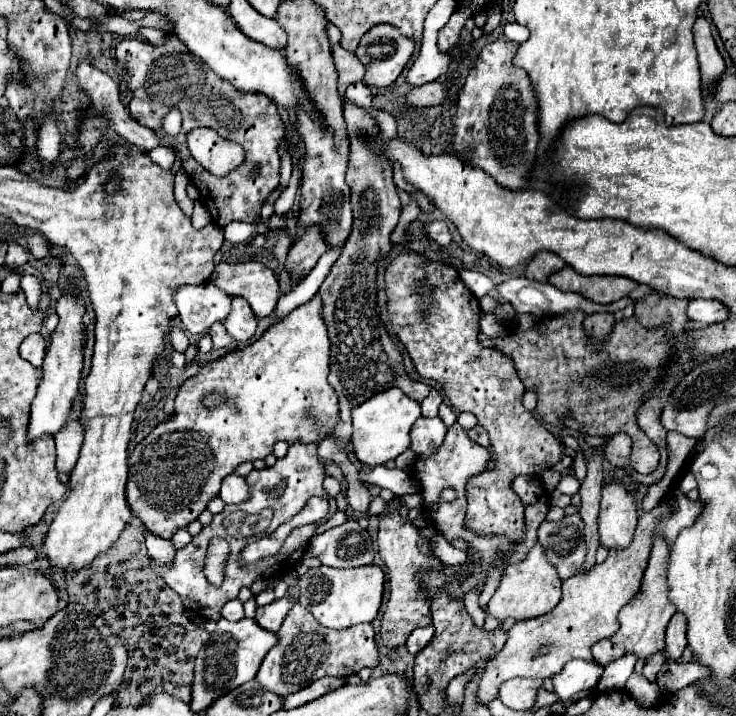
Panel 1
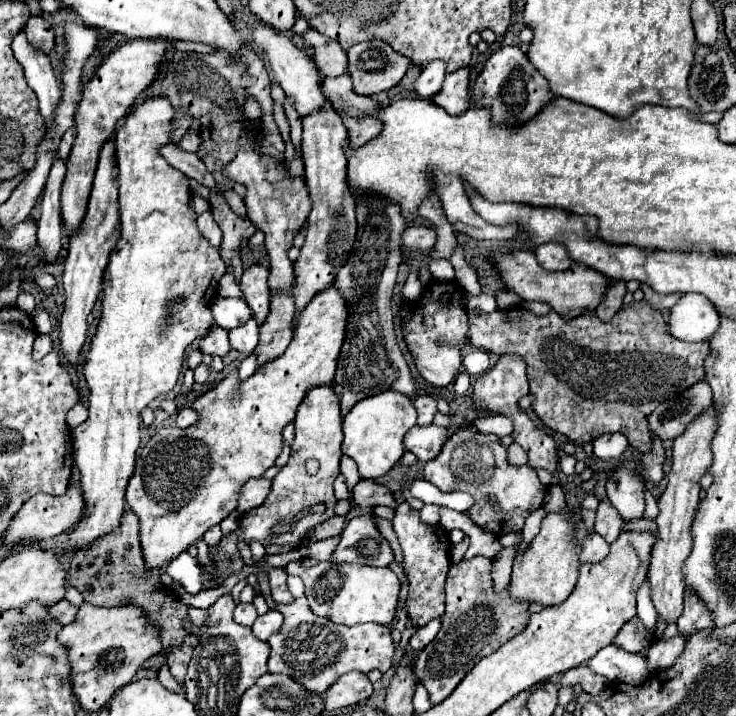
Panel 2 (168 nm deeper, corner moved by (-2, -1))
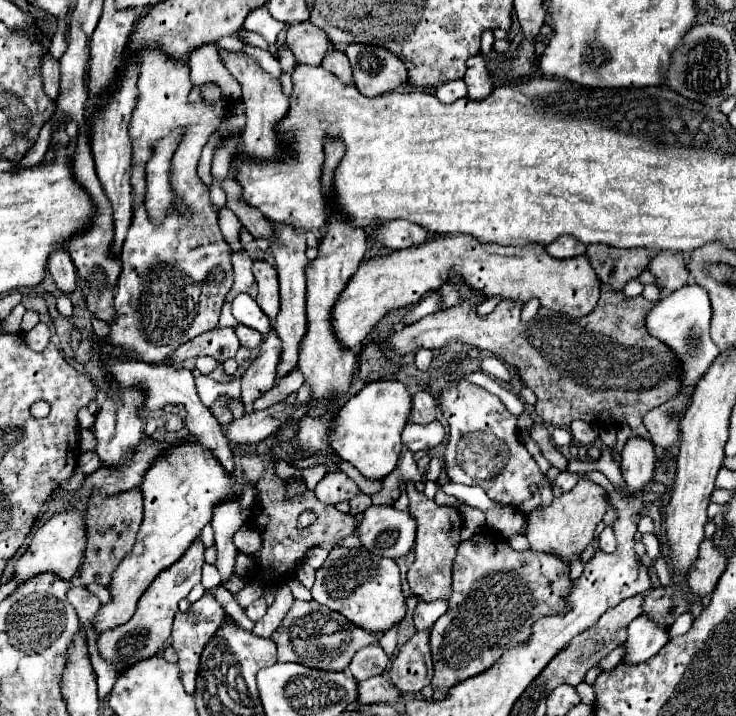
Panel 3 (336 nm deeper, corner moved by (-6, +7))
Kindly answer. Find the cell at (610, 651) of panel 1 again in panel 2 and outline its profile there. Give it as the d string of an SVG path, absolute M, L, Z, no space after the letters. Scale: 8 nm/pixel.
M634 616L634 620L630 620L622 626L618 636L614 638L614 644L618 644L620 648L624 648L628 652L642 652L646 646L646 634L648 634L648 630L644 628L642 620L638 616Z

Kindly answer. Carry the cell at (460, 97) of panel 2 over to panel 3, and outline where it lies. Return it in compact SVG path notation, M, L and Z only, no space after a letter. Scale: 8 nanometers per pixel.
M472 56L466 62L466 74L464 74L464 82L468 86L468 100L484 100L490 92L492 92L492 80L490 74L486 70L486 64L482 60L482 56Z

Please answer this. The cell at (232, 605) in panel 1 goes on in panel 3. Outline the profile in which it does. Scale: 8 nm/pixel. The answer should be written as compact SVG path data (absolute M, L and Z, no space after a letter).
M264 598L254 600L254 602L246 608L246 616L248 616L252 622L260 620L264 614L266 614L266 602L264 602Z

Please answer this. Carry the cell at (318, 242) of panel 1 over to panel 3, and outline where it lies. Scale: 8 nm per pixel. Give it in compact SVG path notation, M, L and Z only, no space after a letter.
M270 328L264 342L260 344L258 358L242 374L242 396L240 396L240 400L246 406L246 414L252 412L252 402L274 386L280 354L282 354L282 340L274 332L274 328Z

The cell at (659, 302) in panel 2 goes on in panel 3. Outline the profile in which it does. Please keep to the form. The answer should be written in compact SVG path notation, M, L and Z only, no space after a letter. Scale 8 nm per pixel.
M660 252L652 258L648 270L656 276L660 290L666 294L688 284L688 268L684 264L684 254Z

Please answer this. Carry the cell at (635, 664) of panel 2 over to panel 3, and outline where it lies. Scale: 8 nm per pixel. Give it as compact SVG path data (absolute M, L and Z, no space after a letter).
M638 616L636 620L632 620L626 632L628 636L626 636L626 642L622 644L624 646L622 660L632 664L640 664L652 658L668 642L668 632L662 626L648 620L646 616Z

